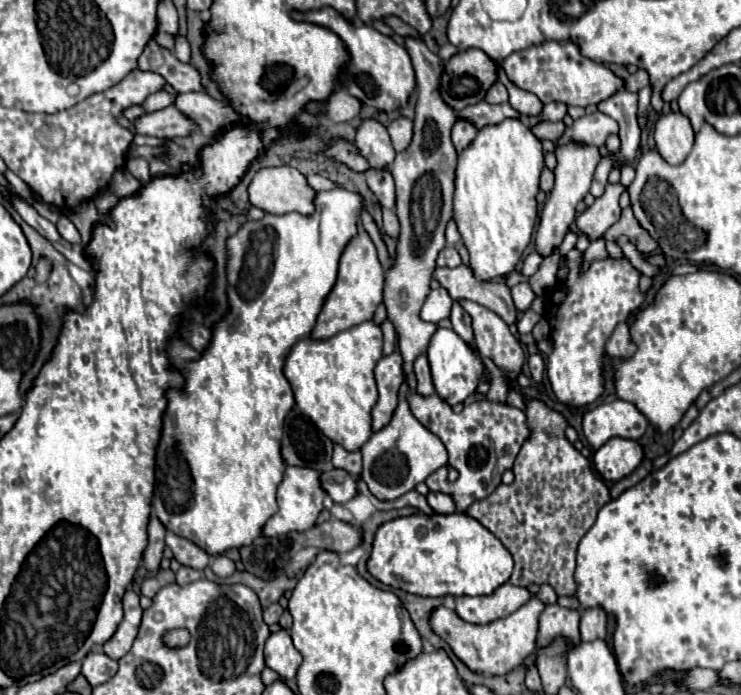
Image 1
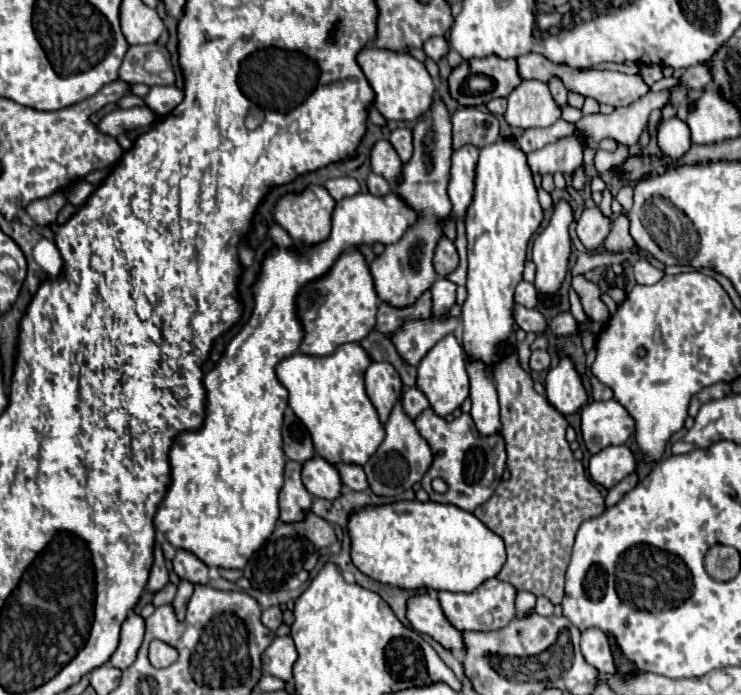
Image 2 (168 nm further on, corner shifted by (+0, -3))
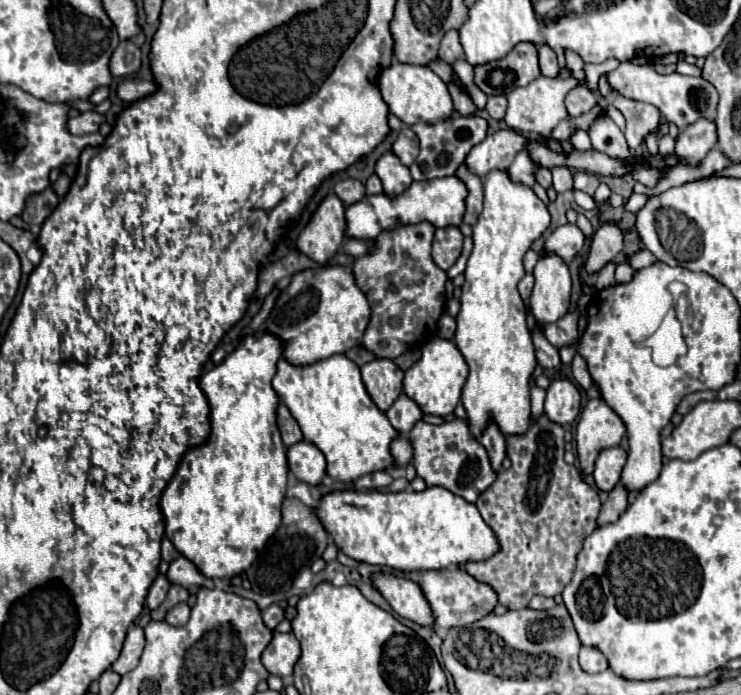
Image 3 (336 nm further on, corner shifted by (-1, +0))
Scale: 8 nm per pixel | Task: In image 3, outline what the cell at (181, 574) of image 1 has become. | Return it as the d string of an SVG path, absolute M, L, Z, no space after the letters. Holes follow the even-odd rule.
M179 602L177 606L173 606L169 612L167 612L167 618L165 618L165 622L169 622L169 624L173 624L173 626L181 626L181 624L185 624L185 620L189 620L189 606L187 606L187 602Z

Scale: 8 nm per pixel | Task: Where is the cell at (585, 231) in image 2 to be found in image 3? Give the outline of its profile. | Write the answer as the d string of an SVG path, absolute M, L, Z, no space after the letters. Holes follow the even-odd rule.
M565 224L559 226L545 242L543 252L557 252L557 256L565 256L565 262L569 264L581 250L585 244L585 234L581 232L579 226L575 224Z

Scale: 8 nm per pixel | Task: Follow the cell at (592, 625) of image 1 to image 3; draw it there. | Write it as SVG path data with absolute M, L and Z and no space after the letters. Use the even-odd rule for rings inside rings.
M581 646L581 654L579 654L579 664L585 672L603 672L609 668L607 658L603 656L603 652L595 646Z

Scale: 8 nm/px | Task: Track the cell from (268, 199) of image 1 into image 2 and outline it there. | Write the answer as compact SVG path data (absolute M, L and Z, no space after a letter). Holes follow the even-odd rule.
M310 185L304 193L300 195L286 195L278 201L276 209L274 209L274 219L280 227L284 227L290 237L304 245L304 247L312 247L322 243L324 239L328 239L330 235L330 225L332 225L332 211L336 207L336 201L330 197L330 193L320 187L320 185Z

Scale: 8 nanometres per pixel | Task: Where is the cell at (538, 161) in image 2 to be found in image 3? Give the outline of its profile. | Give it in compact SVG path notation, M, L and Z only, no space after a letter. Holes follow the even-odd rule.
M519 152L513 160L513 164L507 168L509 176L513 176L513 180L523 182L527 186L535 184L535 172L539 170L539 164L529 156L529 152Z

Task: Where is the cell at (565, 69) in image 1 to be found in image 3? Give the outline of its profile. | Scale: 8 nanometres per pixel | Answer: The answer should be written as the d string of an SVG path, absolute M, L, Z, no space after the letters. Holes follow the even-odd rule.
M623 62L617 70L607 74L607 82L611 86L611 92L629 98L629 100L641 100L657 106L661 110L661 116L667 118L667 122L673 122L679 126L679 130L687 128L699 118L715 118L717 108L717 90L713 84L709 84L705 78L693 78L693 76L681 76L681 74L667 74L661 76L653 70L653 66L635 66L631 62Z

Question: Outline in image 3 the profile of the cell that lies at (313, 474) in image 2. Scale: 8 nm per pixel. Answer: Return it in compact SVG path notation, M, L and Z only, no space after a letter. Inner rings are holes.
M307 440L291 446L287 450L287 460L289 460L289 468L295 474L295 478L305 484L317 486L327 476L327 460L323 452Z

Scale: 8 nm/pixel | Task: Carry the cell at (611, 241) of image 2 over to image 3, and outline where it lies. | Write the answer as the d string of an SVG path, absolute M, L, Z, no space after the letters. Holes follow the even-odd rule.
M603 224L595 230L593 242L591 242L591 254L585 262L587 272L599 272L607 262L611 262L625 246L623 232L615 224Z

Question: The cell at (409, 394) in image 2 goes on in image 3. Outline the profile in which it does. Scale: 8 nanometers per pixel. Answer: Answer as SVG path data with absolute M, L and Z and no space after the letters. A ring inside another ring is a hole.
M401 394L385 414L387 414L391 426L403 436L407 436L411 432L411 428L415 426L415 422L423 418L421 408L407 394Z

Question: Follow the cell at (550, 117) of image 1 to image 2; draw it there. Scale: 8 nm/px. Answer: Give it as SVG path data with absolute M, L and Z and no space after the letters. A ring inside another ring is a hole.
M550 79L548 81L548 87L550 87L554 99L558 101L558 105L564 107L566 105L566 93L568 93L568 89L564 87L564 83L560 83L560 79Z

